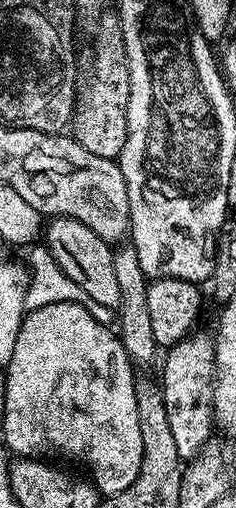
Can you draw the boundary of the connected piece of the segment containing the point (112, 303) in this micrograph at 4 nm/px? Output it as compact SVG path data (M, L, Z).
M56 216L45 225L45 240L45 251L52 254L56 266L60 266L64 275L72 278L76 286L80 286L83 297L91 305L99 304L97 307L102 310L117 309L120 302L120 286L116 282L115 249L106 244L100 234L88 230L88 226L84 226L84 222L76 222L76 218Z

